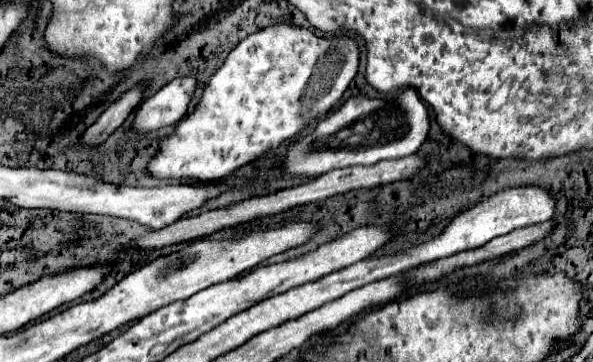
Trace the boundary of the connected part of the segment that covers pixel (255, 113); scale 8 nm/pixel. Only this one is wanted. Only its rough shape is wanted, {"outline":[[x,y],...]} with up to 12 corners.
{"outline":[[248,35],[148,163],[224,179],[326,115],[358,41]]}

